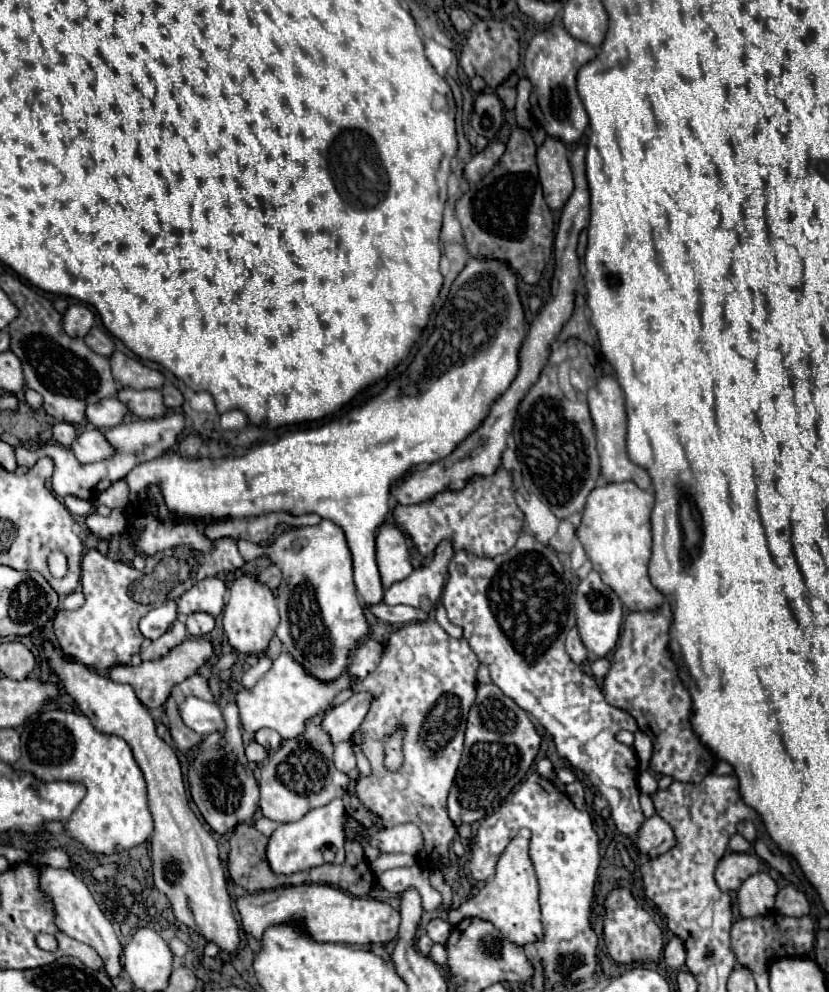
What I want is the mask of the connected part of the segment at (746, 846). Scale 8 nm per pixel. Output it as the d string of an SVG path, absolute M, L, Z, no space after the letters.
M735 834L729 841L729 847L734 852L748 852L752 848L752 843L740 834Z

